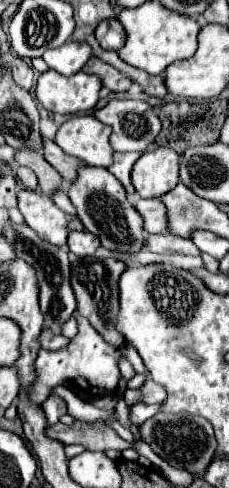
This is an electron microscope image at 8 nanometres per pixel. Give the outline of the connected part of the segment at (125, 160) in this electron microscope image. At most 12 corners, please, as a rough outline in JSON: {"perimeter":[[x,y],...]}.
{"perimeter":[[117,152],[109,172],[123,184],[129,196],[135,194],[131,170],[139,152]]}

